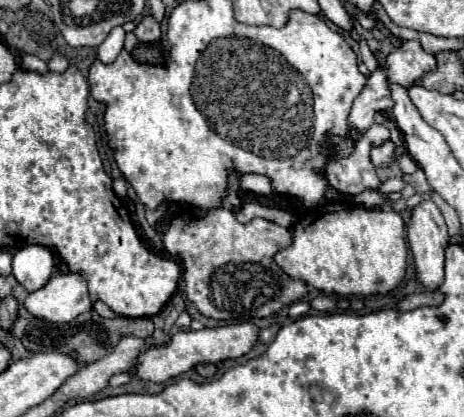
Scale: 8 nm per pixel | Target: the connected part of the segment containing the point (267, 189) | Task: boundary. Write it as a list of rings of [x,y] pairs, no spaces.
[[[241,173],[239,185],[243,191],[251,191],[255,195],[271,195],[273,193],[271,179],[265,175],[257,175],[257,173]]]

